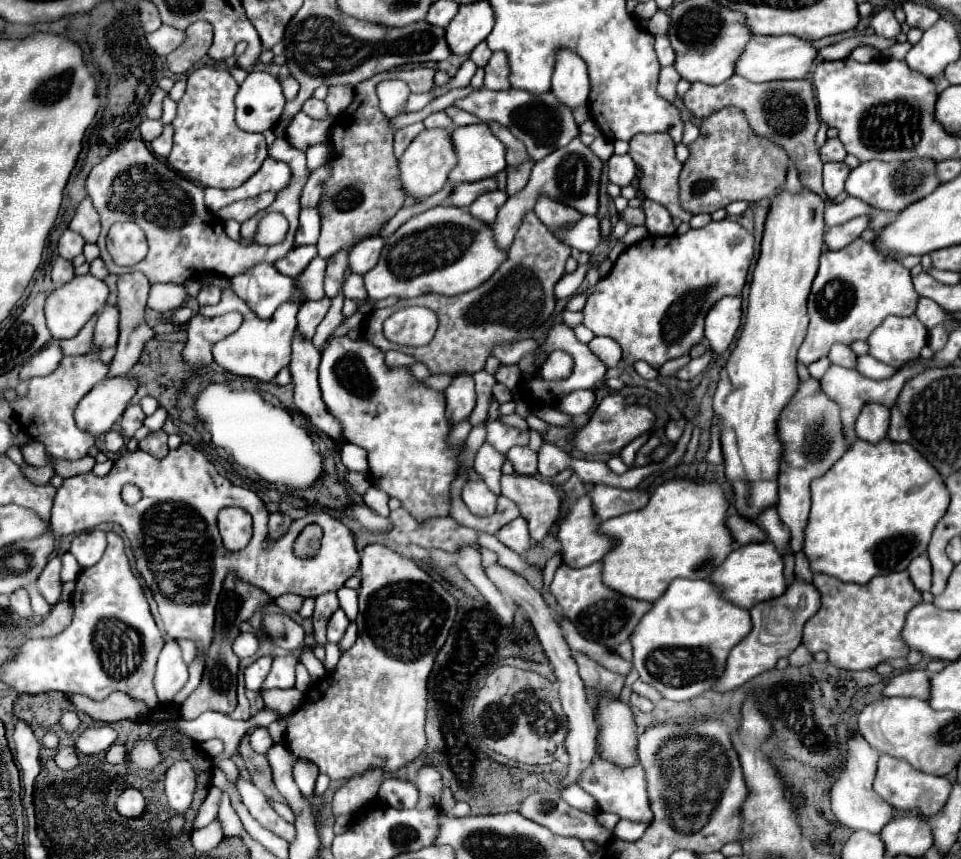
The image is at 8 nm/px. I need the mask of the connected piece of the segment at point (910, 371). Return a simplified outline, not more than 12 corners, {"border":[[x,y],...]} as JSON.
{"border":[[923,364],[903,366],[887,380],[833,366],[821,378],[829,398],[841,406],[843,430],[851,442],[863,404],[895,404],[907,380]]}

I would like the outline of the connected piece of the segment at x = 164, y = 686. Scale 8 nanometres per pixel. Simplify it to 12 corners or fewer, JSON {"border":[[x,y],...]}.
{"border":[[175,640],[163,646],[153,682],[169,704],[187,682]]}

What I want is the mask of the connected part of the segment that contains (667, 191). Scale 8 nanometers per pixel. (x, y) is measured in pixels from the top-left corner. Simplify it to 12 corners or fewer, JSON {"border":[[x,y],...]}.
{"border":[[635,134],[629,156],[639,190],[673,218],[679,206],[681,162],[669,134]]}

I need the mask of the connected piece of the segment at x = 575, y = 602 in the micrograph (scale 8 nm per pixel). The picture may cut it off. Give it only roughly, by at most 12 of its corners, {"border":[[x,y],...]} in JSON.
{"border":[[561,564],[547,590],[583,638],[615,650],[653,604]]}

